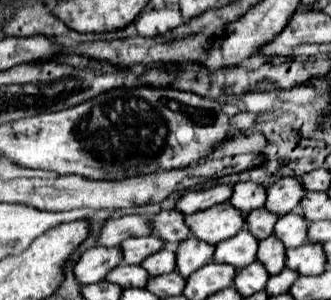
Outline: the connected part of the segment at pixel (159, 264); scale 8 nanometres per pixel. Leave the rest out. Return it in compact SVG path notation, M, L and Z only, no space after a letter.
M160 250L152 256L148 256L142 266L148 270L150 276L160 276L160 274L168 274L172 270L176 270L176 254L172 250Z

